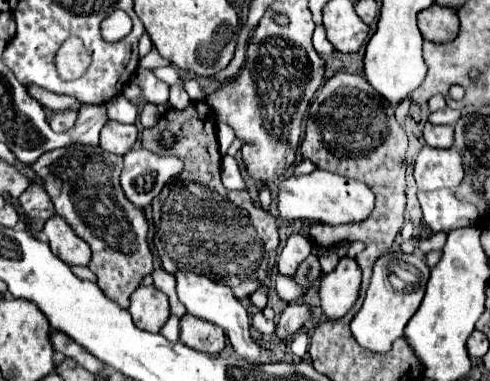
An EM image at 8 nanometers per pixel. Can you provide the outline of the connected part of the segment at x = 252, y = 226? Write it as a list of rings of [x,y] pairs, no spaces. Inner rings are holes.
[[[195,101],[185,111],[169,109],[157,121],[157,129],[171,129],[177,135],[177,143],[169,153],[181,157],[185,163],[183,171],[173,177],[163,191],[153,199],[153,223],[155,223],[155,245],[163,263],[163,269],[169,273],[175,271],[193,271],[203,273],[205,277],[213,277],[217,283],[231,287],[237,299],[249,299],[261,285],[269,287],[271,271],[277,263],[277,221],[269,211],[263,211],[259,205],[253,203],[247,191],[229,191],[221,183],[219,167],[221,167],[221,153],[215,135],[215,117],[207,103]]]

